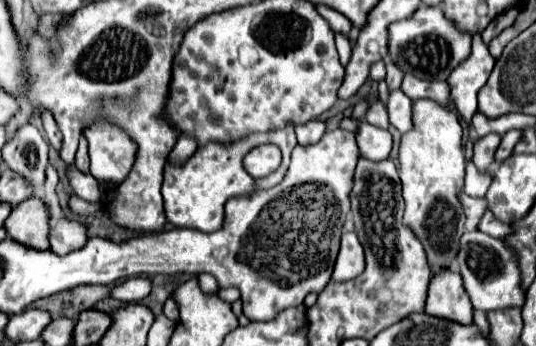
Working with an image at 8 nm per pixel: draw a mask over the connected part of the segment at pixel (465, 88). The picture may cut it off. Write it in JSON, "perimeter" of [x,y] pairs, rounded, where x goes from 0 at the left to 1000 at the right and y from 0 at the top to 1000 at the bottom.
{"perimeter":[[[886,101],[875,171],[868,171],[856,194],[849,194],[834,228],[841,251],[841,298],[875,361],[875,408],[871,408],[875,448],[879,448],[882,413],[890,408],[879,361],[879,344],[890,321],[890,263],[909,240],[920,205],[920,188],[924,188],[924,171],[912,159],[909,130],[897,118],[897,101]]]}

